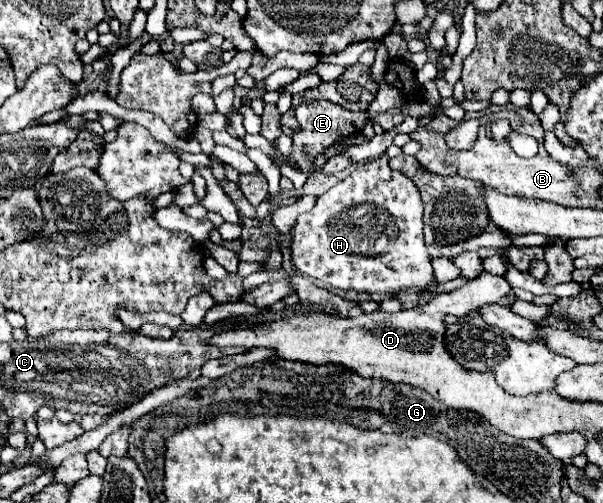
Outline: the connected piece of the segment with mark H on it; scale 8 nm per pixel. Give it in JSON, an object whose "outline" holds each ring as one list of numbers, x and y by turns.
{"outline":[[384,152,376,160,358,164,356,170,322,194,310,212,298,216,292,238,292,262,300,274,314,276,334,288,378,294,392,294,410,286,426,288,434,282,430,256,422,236,424,204,420,192,408,176,392,170,388,160,388,154]]}

